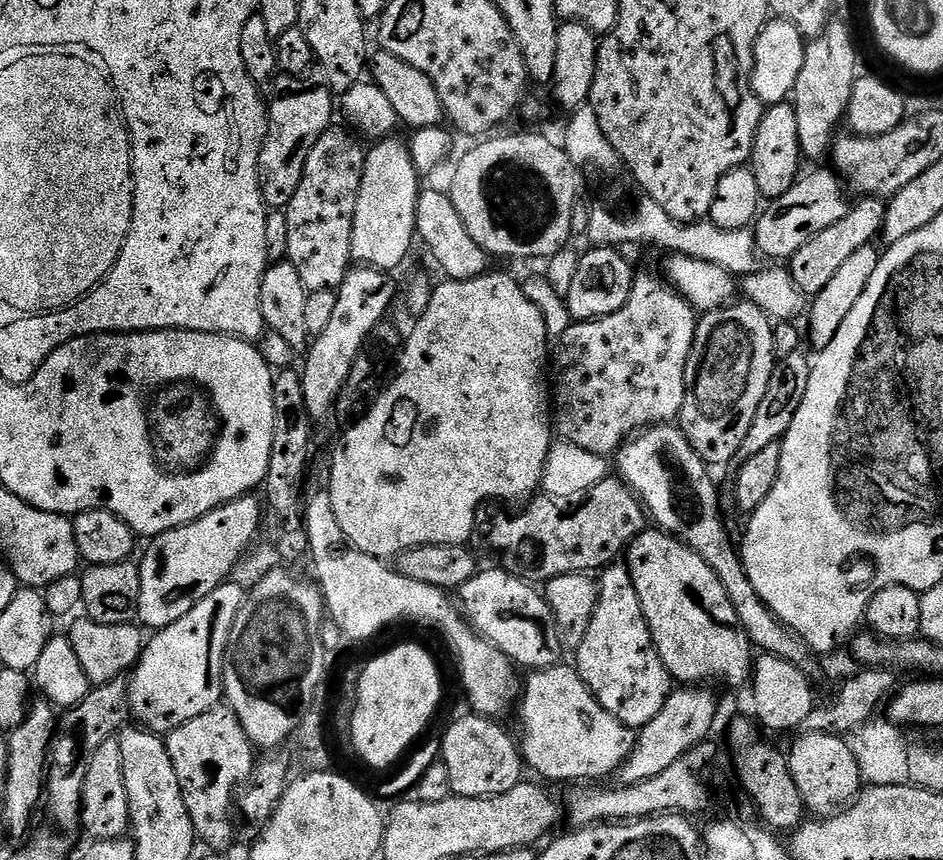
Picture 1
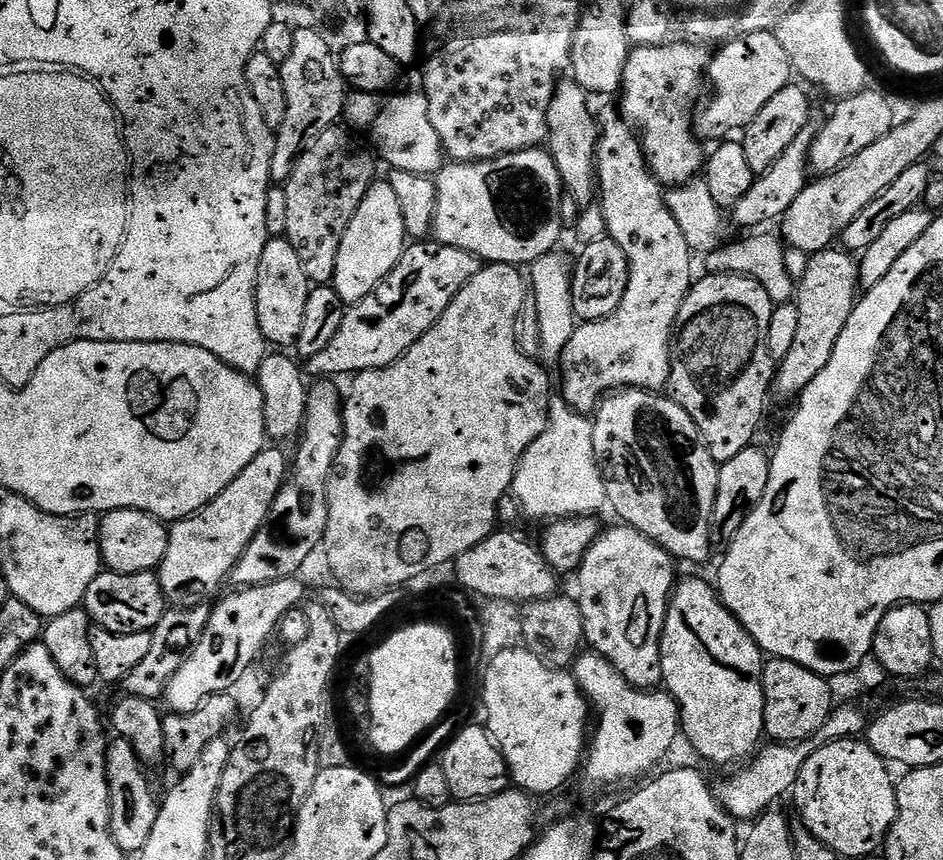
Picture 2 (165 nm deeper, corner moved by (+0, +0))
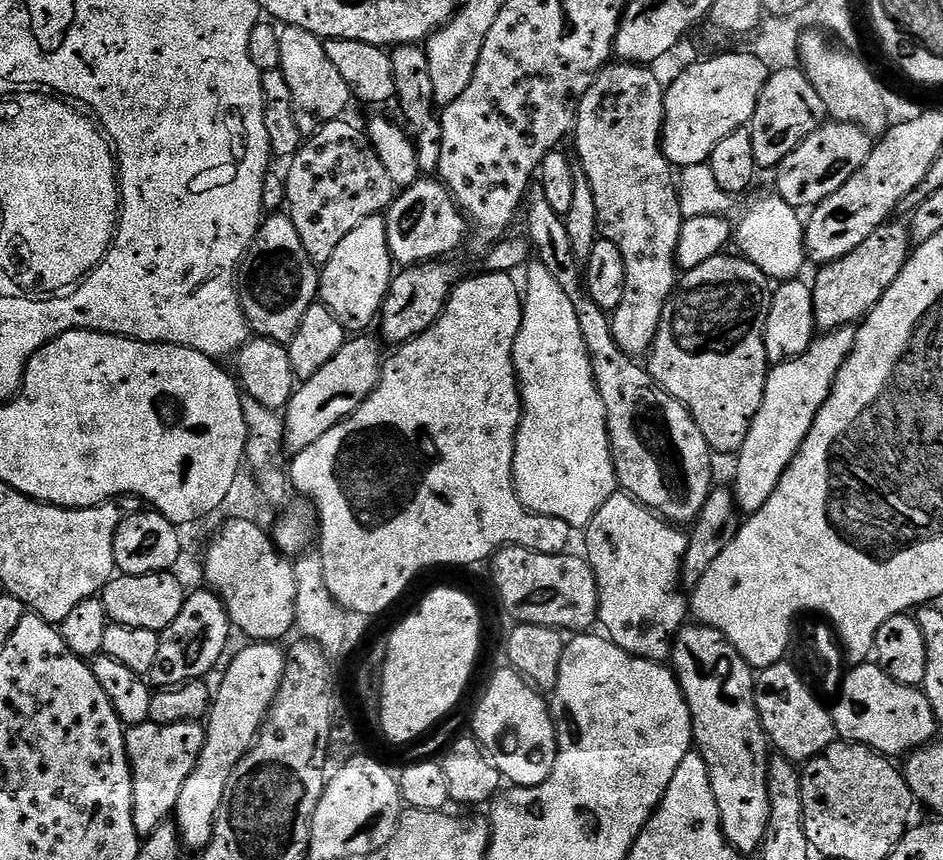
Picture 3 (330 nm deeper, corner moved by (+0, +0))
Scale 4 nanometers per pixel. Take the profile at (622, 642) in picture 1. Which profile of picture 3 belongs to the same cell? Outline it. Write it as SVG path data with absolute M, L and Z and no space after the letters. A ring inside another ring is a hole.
M617 494L604 503L598 514L594 514L583 536L583 551L598 582L599 627L604 627L601 629L608 639L631 656L653 662L667 661L672 655L672 642L676 633L690 616L690 600L682 591L680 574L680 565L684 563L688 549L688 532L656 515L632 496Z

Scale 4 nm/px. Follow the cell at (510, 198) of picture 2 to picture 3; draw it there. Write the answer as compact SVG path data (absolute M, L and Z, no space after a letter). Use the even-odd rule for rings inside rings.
M421 178L411 184L409 188L403 189L403 191L397 195L396 199L392 201L392 207L388 209L386 213L386 219L388 221L388 245L390 246L390 254L392 255L393 261L400 266L426 264L429 261L439 261L441 258L451 257L451 252L463 242L464 235L466 235L467 232L469 235L470 232L470 225L468 221L465 220L464 213L460 211L460 208L456 204L452 193L449 192L448 189L444 187L443 183L436 178Z

